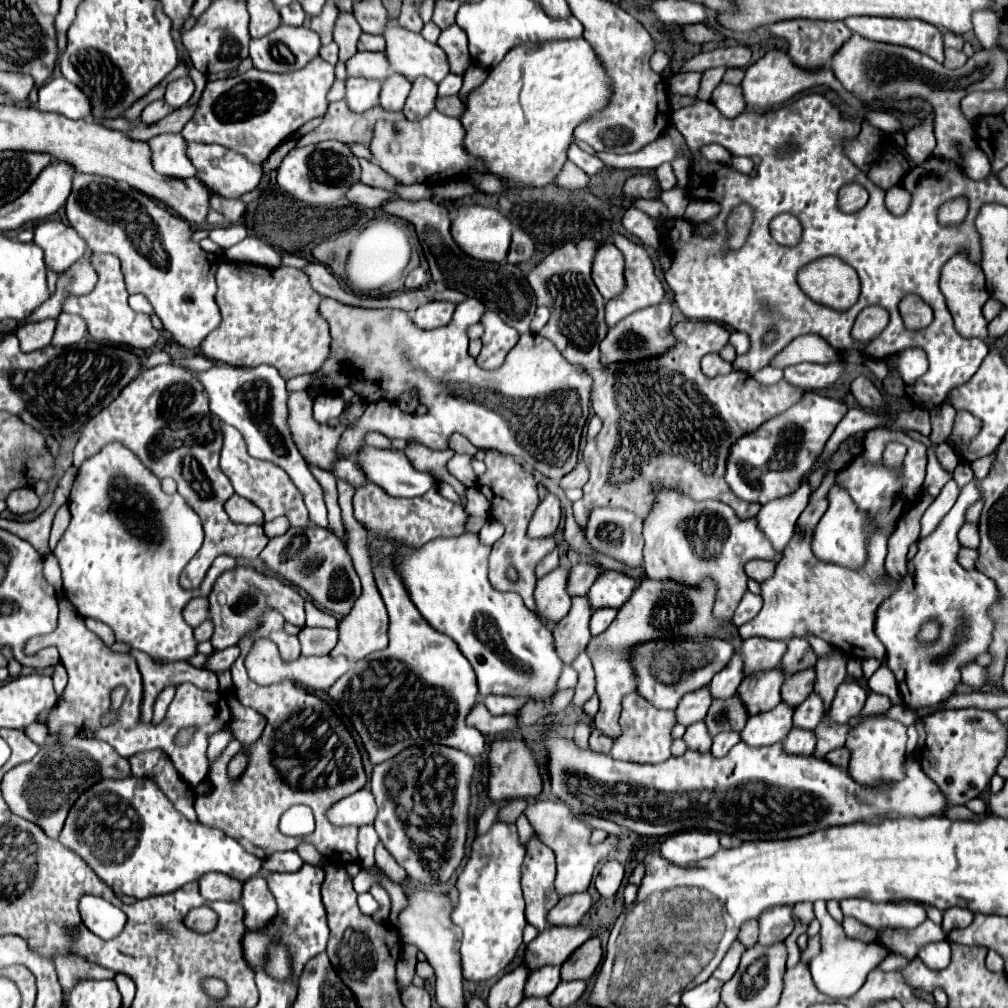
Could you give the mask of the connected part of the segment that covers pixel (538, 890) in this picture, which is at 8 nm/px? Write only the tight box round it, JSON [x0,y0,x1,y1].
[523,834,559,932]

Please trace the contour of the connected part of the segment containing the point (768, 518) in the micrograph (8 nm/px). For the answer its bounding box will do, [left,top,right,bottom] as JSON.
[755,482,811,550]

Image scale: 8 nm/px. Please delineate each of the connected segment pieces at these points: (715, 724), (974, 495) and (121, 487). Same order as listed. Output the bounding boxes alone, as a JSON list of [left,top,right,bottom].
[[705,694,749,736],[875,480,1001,710],[53,442,237,664]]

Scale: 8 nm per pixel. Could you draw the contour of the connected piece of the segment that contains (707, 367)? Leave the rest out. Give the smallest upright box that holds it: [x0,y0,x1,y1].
[701,354,733,378]

